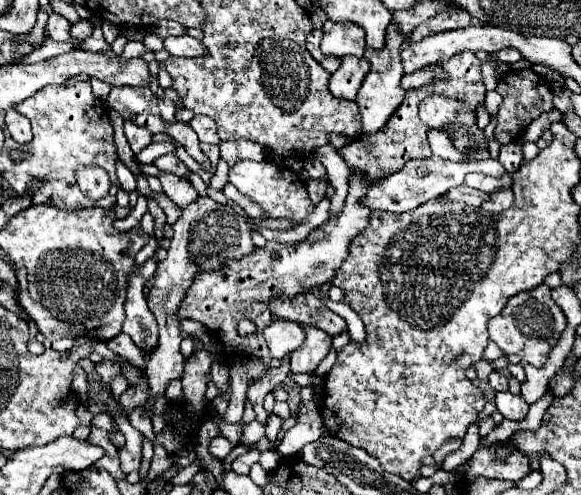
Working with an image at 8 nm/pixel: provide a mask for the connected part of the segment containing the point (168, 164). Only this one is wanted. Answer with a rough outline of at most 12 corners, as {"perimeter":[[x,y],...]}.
{"perimeter":[[161,155],[153,161],[159,171],[187,175],[187,167],[175,155]]}

